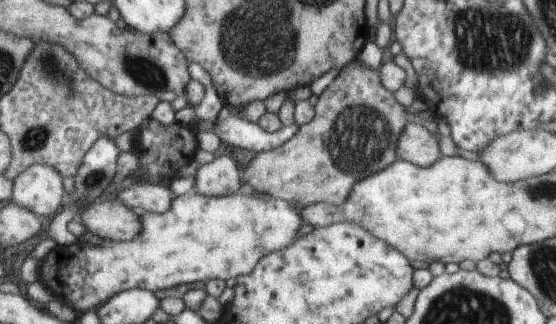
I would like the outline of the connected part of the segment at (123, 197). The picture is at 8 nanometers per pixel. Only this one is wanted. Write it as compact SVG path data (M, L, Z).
M142 182L119 191L118 201L138 213L162 213L172 207L172 191L168 186Z

